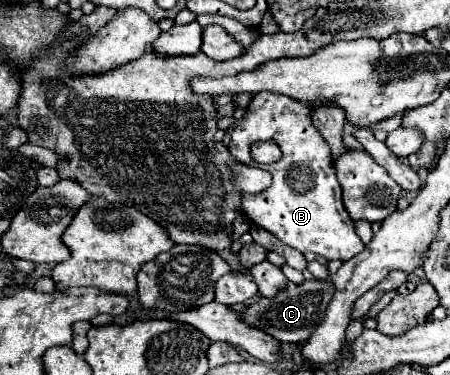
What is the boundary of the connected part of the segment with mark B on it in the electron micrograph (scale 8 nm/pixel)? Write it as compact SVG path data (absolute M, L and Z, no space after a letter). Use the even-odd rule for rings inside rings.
M275 92L255 94L245 116L235 122L229 150L239 162L263 168L273 176L273 184L265 192L243 198L243 212L257 226L269 230L283 244L289 244L299 252L315 252L327 260L349 260L365 248L353 230L351 216L343 206L331 150L313 128L307 104ZM259 140L275 140L283 152L283 158L275 164L255 162L251 156L251 146Z

